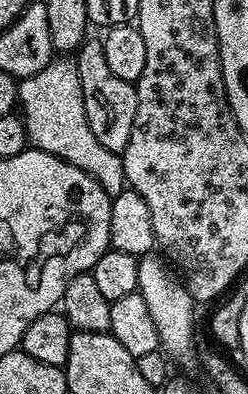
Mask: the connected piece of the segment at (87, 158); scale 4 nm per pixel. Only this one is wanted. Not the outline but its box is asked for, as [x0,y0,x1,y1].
[18,56,128,196]

